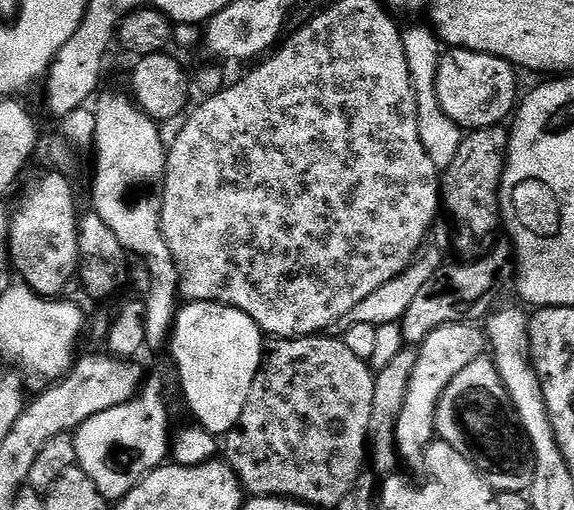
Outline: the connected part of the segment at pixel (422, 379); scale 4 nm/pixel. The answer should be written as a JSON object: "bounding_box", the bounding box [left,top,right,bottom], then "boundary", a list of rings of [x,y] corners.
{"bounding_box":[397,321,487,459],"boundary":[[[472,321],[452,322],[443,328],[437,328],[427,340],[423,340],[417,350],[417,363],[415,372],[411,372],[411,388],[407,388],[407,400],[403,400],[403,412],[399,414],[399,424],[397,425],[397,449],[400,457],[420,459],[429,446],[435,441],[437,433],[437,405],[451,380],[471,364],[471,360],[482,357],[487,350],[487,339],[484,329],[480,325],[472,326]]]}

